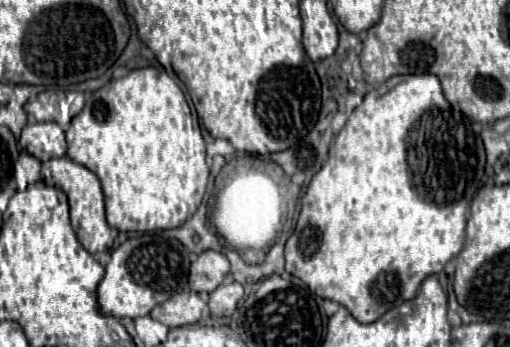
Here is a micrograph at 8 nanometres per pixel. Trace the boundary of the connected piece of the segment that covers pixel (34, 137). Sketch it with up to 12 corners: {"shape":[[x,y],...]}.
{"shape":[[56,122],[24,126],[20,144],[40,162],[66,156]]}

